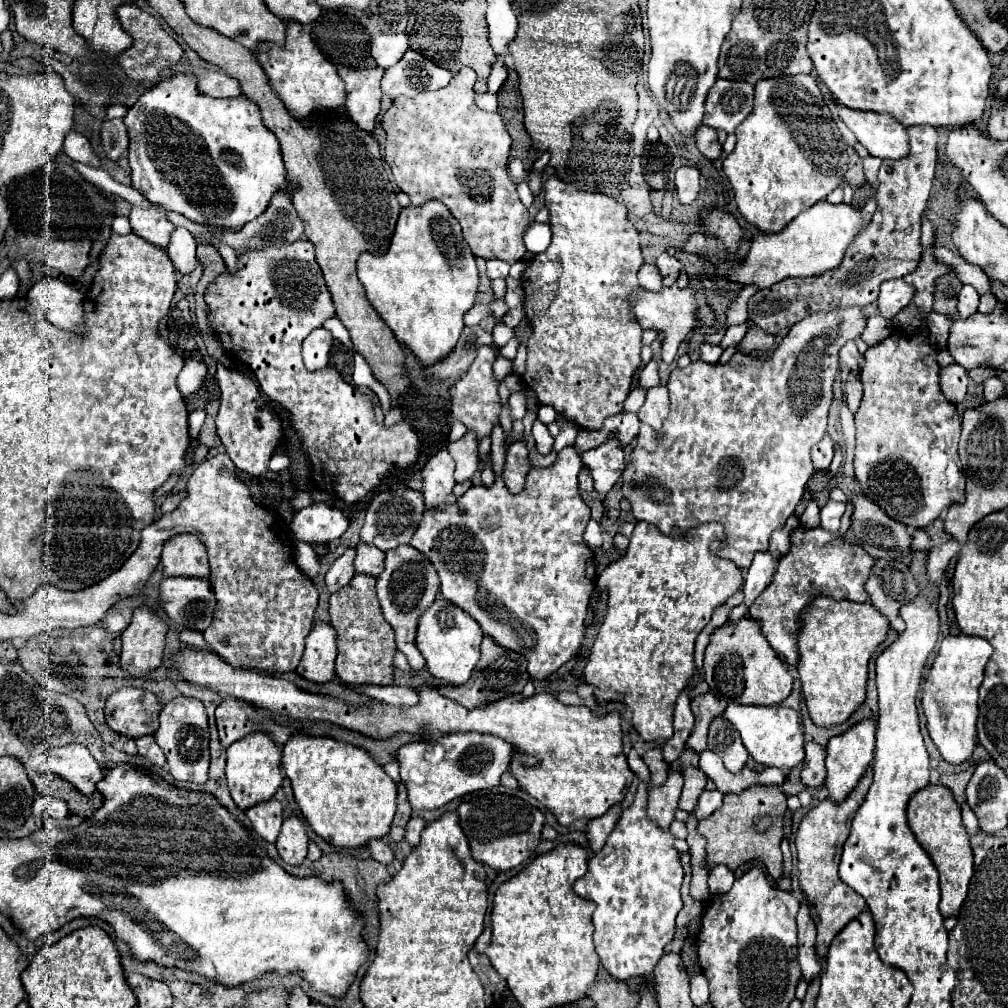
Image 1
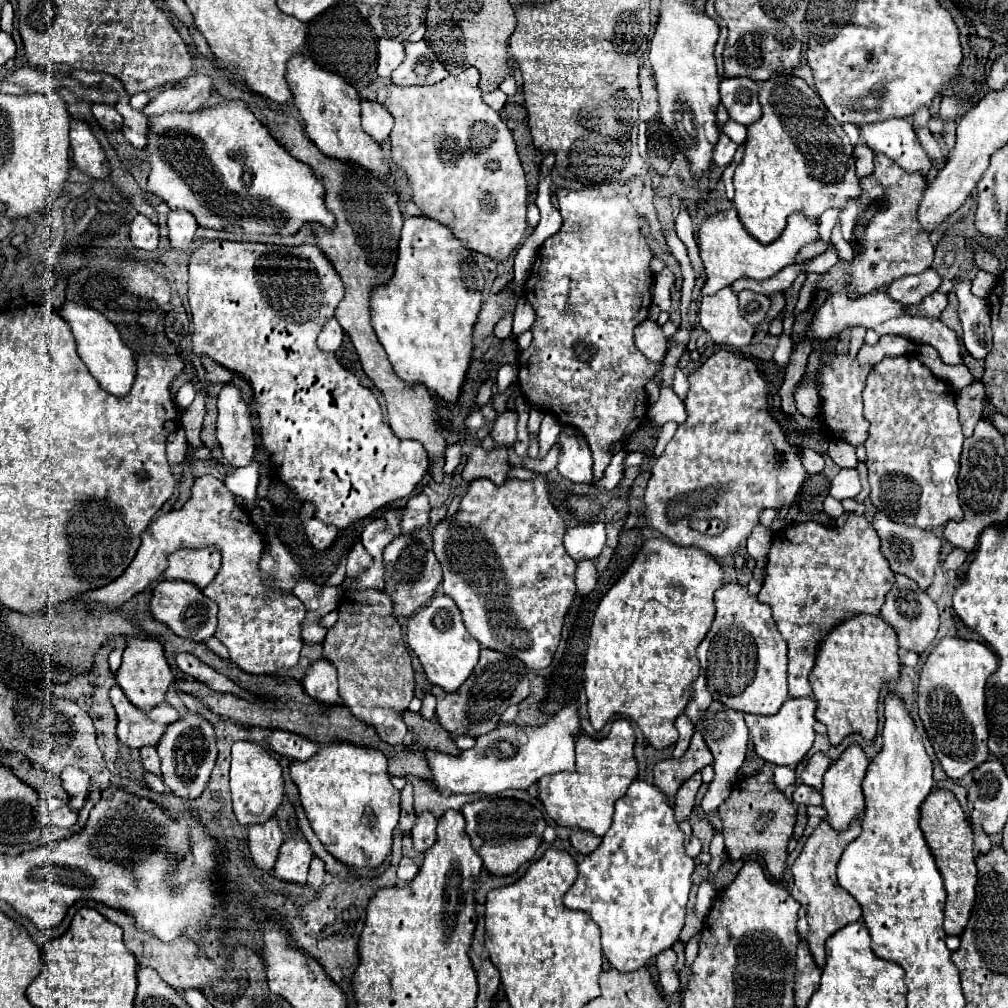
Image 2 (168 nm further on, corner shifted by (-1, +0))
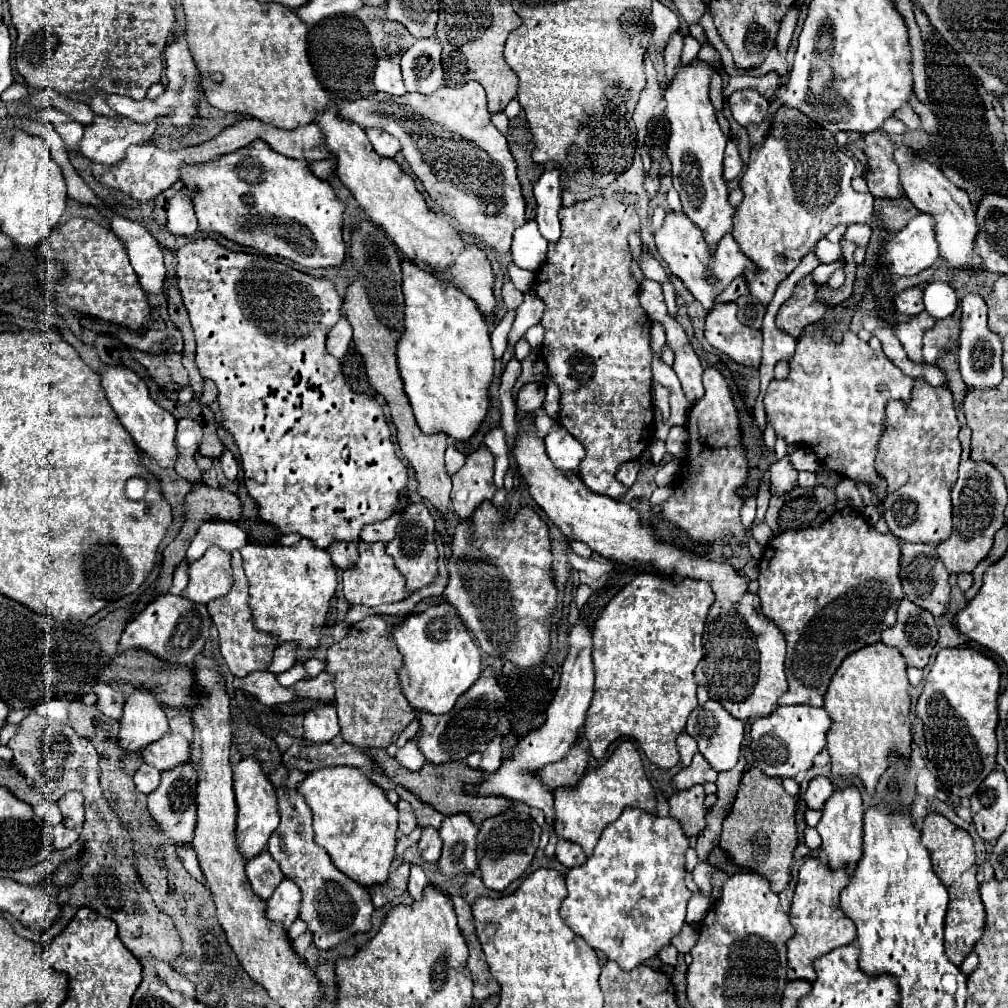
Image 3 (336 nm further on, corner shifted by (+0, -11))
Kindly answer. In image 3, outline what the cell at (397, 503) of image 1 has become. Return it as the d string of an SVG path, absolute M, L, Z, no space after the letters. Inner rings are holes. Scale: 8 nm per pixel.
M360 543L360 559L354 569L344 571L344 597L350 605L368 605L378 607L382 603L396 603L406 597L404 577L396 571L392 559L384 551L384 543Z

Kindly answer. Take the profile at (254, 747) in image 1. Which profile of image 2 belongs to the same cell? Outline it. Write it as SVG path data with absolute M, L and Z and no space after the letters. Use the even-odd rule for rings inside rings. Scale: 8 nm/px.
M235 742L231 748L231 798L233 812L243 826L267 822L283 800L283 778L279 762L259 744L253 742Z

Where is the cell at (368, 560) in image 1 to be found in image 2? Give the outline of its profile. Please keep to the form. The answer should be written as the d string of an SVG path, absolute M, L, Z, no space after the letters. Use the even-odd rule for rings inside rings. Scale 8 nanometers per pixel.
M357 542L347 554L347 576L357 576L357 572L363 572L363 568L369 564L371 564L369 554L365 552L363 544Z

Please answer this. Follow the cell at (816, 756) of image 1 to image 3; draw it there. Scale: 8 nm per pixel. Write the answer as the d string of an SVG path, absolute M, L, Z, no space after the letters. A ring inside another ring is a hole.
M814 777L808 783L808 789L804 793L804 801L810 809L822 809L824 801L832 795L832 791L834 791L834 785L830 783L828 777Z

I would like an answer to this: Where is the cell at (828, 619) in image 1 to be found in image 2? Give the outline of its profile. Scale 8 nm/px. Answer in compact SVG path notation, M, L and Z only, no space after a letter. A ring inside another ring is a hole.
M855 616L829 632L819 648L817 662L809 676L813 698L817 700L817 720L827 726L827 736L833 746L839 746L845 736L857 732L867 744L877 736L877 702L879 692L887 684L899 680L901 660L897 632L879 616Z

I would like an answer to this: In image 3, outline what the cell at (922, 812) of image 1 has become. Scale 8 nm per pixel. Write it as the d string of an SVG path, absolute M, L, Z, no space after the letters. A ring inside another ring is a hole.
M930 813L924 817L922 823L922 845L930 851L934 873L940 877L944 887L948 889L950 895L950 905L946 913L946 935L944 935L944 945L946 945L946 955L954 965L960 965L962 959L972 953L972 947L976 939L980 939L982 929L984 929L984 907L980 901L980 891L978 891L978 865L976 865L976 855L974 855L974 845L972 837L950 823L942 813Z

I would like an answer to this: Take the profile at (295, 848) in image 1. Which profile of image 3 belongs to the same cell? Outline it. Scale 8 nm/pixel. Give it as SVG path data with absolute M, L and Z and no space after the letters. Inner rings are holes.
M284 877L282 883L276 887L274 895L268 899L268 919L288 929L292 921L298 917L300 901L302 901L300 887L296 887L292 879Z

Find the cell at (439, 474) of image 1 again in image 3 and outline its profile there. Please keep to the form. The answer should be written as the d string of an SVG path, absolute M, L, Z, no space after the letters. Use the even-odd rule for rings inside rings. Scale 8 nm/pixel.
M450 441L448 449L446 449L446 471L448 475L454 475L456 471L460 471L464 467L464 455L454 447L454 443Z

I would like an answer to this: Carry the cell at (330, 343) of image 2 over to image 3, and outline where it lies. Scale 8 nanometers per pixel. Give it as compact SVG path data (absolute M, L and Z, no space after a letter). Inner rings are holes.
M342 317L342 319L332 327L332 331L330 331L328 337L326 337L326 351L328 351L332 357L342 359L342 357L346 355L346 351L348 351L350 341L352 341L352 327L350 327L350 323Z

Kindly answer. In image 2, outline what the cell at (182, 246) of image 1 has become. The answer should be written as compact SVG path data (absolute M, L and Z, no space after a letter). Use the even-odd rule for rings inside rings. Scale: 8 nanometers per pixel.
M171 210L167 216L167 226L169 226L171 246L179 248L179 250L187 250L193 242L195 230L197 230L195 216L185 210Z

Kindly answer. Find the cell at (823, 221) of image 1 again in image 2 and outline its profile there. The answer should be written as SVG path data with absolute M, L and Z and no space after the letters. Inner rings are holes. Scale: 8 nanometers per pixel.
M731 208L727 212L719 212L719 214L703 220L703 224L699 224L699 228L697 228L697 246L699 246L699 254L705 264L705 272L707 272L707 280L705 280L705 286L701 288L701 294L703 296L715 294L723 286L729 286L739 278L755 278L755 280L773 278L779 270L793 264L797 252L807 242L819 240L817 228L819 228L819 224L809 222L801 212L793 214L793 216L789 216L789 222L787 222L787 228L783 230L783 234L775 242L765 246L747 234L743 224L737 220L735 208Z

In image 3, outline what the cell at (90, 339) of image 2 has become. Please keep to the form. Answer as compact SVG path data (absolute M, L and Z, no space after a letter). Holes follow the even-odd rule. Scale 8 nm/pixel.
M102 363L102 369L98 375L100 375L100 383L102 383L106 399L110 401L116 417L128 429L128 433L132 435L136 445L140 445L140 449L146 451L152 459L156 459L162 467L174 467L176 419L166 409L162 409L160 405L156 405L150 399L146 383L132 369L124 367L124 365Z

